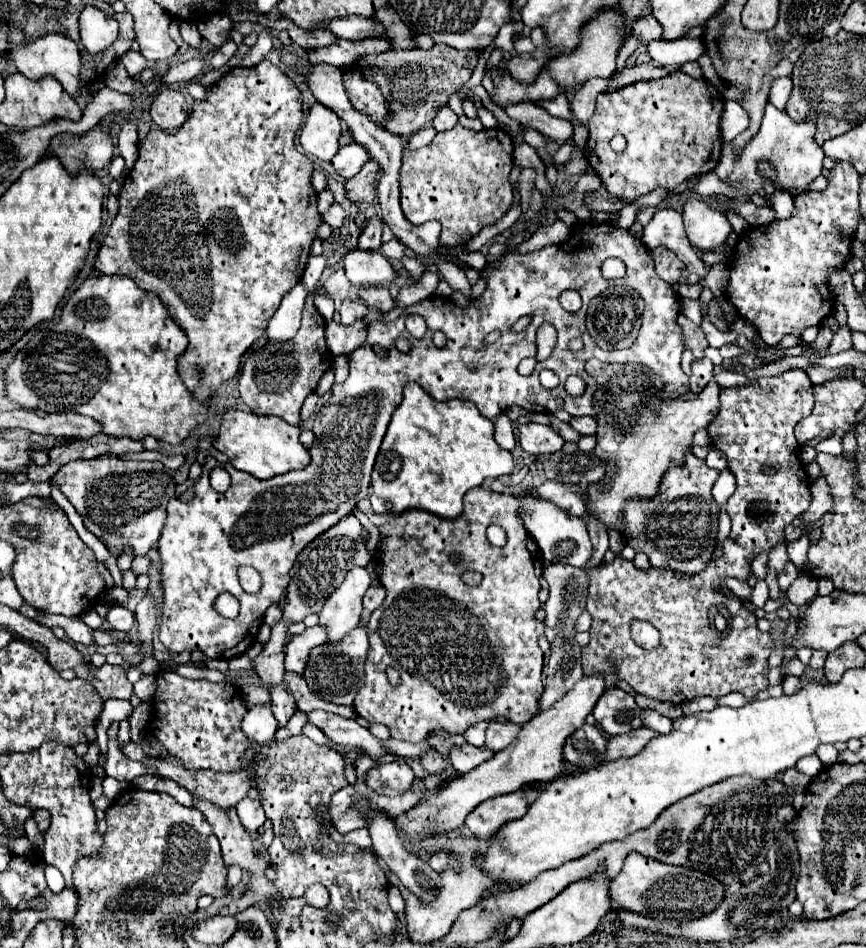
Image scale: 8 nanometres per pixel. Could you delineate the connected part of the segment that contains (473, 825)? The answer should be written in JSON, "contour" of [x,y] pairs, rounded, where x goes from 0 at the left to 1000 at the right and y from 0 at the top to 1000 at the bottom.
{"contour":[[[597,833],[585,840],[567,842],[555,846],[537,865],[542,876],[551,884],[567,884],[581,869],[590,865],[599,865],[609,859],[611,846],[604,833]]]}

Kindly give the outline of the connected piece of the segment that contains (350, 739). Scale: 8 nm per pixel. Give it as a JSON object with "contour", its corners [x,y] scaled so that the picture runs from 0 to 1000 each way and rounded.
{"contour":[[[373,749],[359,750],[355,755],[357,762],[364,764],[385,785],[417,787],[431,802],[445,797],[445,791],[440,789],[440,781],[435,781],[424,768],[415,766],[410,759],[401,759],[396,755]]]}

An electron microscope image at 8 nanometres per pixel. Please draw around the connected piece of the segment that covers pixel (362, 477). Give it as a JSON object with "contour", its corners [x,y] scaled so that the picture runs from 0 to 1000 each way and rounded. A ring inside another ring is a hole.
{"contour":[[[666,234],[659,251],[650,257],[636,257],[636,259],[627,259],[625,264],[618,266],[609,266],[609,268],[599,268],[595,262],[585,264],[576,274],[569,274],[560,281],[560,285],[555,287],[555,293],[562,295],[562,304],[558,308],[558,312],[548,319],[544,319],[539,325],[530,325],[528,321],[521,321],[521,314],[514,312],[495,312],[482,321],[477,321],[470,327],[484,327],[484,331],[491,335],[493,340],[493,350],[486,359],[477,357],[470,346],[468,346],[468,333],[470,327],[461,333],[461,338],[452,340],[452,342],[440,342],[440,340],[426,340],[424,342],[424,359],[417,367],[408,369],[403,373],[403,386],[405,392],[401,397],[401,401],[396,405],[385,405],[382,409],[382,420],[380,424],[368,432],[364,447],[361,447],[361,456],[364,456],[364,466],[357,470],[357,479],[359,479],[359,489],[350,496],[341,496],[341,498],[331,498],[327,502],[315,502],[313,506],[294,506],[294,502],[278,498],[274,494],[269,494],[264,487],[255,489],[248,483],[239,483],[237,492],[234,492],[234,500],[227,508],[211,508],[204,513],[204,521],[211,521],[216,515],[225,517],[225,523],[221,530],[209,530],[207,525],[200,525],[193,532],[193,553],[186,561],[184,568],[184,582],[186,582],[186,608],[188,608],[188,622],[191,622],[191,635],[186,641],[186,662],[184,662],[184,675],[193,681],[193,686],[207,690],[211,686],[232,686],[237,692],[241,694],[260,694],[267,696],[271,692],[283,690],[283,686],[290,681],[290,675],[297,671],[297,662],[304,654],[306,643],[322,635],[327,624],[331,622],[334,616],[334,601],[341,595],[343,584],[357,574],[361,572],[371,561],[378,561],[385,553],[389,553],[394,546],[398,546],[415,527],[419,527],[424,523],[424,515],[428,511],[428,494],[433,489],[433,481],[438,477],[440,464],[447,456],[452,437],[456,435],[456,430],[463,426],[465,422],[465,410],[470,403],[482,401],[484,405],[498,405],[498,418],[502,422],[518,422],[518,420],[535,420],[535,422],[544,422],[551,426],[553,435],[565,441],[572,443],[572,439],[579,439],[583,432],[588,432],[590,428],[602,428],[611,435],[641,435],[643,432],[643,420],[652,422],[652,432],[659,439],[685,439],[687,441],[687,432],[685,432],[685,416],[689,414],[689,401],[682,399],[676,392],[676,382],[680,378],[689,378],[696,384],[740,384],[747,386],[749,390],[754,390],[761,399],[763,399],[763,414],[766,420],[775,422],[782,420],[786,416],[791,416],[796,411],[796,399],[791,397],[791,392],[786,390],[786,373],[791,369],[789,365],[789,352],[786,352],[786,344],[782,342],[782,333],[786,329],[786,312],[775,304],[775,300],[770,300],[768,295],[763,295],[756,287],[756,278],[754,272],[749,268],[749,264],[740,257],[740,253],[731,251],[726,247],[726,243],[712,241],[706,234],[696,234],[696,236],[685,236],[685,234]],[[703,270],[710,270],[715,274],[722,276],[724,281],[724,289],[722,293],[712,295],[710,300],[719,300],[724,304],[731,304],[738,308],[738,312],[745,319],[745,327],[742,327],[742,342],[738,348],[738,354],[733,359],[733,363],[724,369],[715,369],[715,371],[706,371],[701,373],[701,369],[694,369],[680,354],[678,346],[676,346],[676,329],[680,319],[692,312],[701,302],[706,302],[706,297],[694,293],[694,276]],[[652,306],[664,306],[669,308],[673,323],[669,329],[657,331],[648,325],[645,321],[645,312]],[[606,331],[615,331],[613,342],[609,344],[606,350],[602,352],[592,352],[588,346]],[[627,340],[636,340],[643,346],[645,352],[645,361],[639,369],[639,373],[629,380],[629,382],[620,382],[618,390],[613,397],[599,397],[597,386],[604,378],[609,376],[618,376],[620,373],[620,365],[618,365],[618,350]],[[509,348],[516,354],[516,361],[512,367],[505,367],[498,359],[500,350]],[[569,348],[579,350],[579,357],[572,363],[560,363],[560,354]],[[669,354],[676,363],[676,367],[671,371],[657,371],[655,363],[659,357]],[[456,357],[470,357],[475,361],[475,371],[472,373],[463,373],[456,365],[454,359]],[[431,363],[442,365],[449,376],[447,378],[438,378],[431,371]],[[627,388],[634,388],[639,392],[645,395],[648,405],[641,411],[632,411],[622,405],[622,392]],[[657,395],[666,395],[676,401],[676,414],[671,418],[657,418],[652,414],[652,399]],[[255,492],[264,498],[267,502],[267,513],[262,517],[262,521],[253,521],[244,515],[241,511],[241,498]],[[276,597],[292,597],[301,610],[304,610],[304,620],[299,622],[299,627],[285,627],[274,610],[274,599]],[[258,624],[269,627],[278,641],[276,641],[276,650],[271,654],[260,654],[255,648],[248,646],[248,631]]]}

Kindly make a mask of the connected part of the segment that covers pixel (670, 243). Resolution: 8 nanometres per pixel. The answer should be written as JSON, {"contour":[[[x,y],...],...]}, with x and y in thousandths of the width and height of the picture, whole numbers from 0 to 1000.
{"contour":[[[777,219],[761,222],[754,228],[754,232],[742,241],[740,253],[752,264],[759,259],[768,259],[768,262],[777,264],[784,270],[784,274],[789,274],[793,281],[800,281],[800,287],[807,291],[807,295],[812,295],[816,291],[814,278],[803,268],[800,259],[796,257],[796,253],[791,249],[786,226],[779,224]]]}

